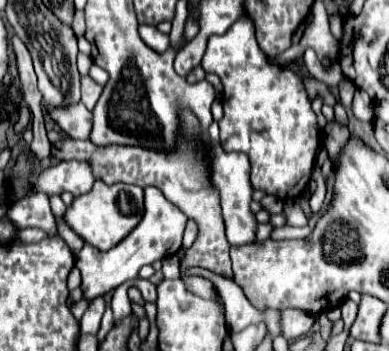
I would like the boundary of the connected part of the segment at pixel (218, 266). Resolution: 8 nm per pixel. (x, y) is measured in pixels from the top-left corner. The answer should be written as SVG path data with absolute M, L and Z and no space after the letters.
M63 138L55 144L51 144L51 156L59 160L89 160L93 164L95 178L101 178L107 184L125 182L125 184L137 184L141 188L157 186L165 198L173 204L177 204L187 218L193 218L199 224L199 236L195 244L183 252L183 258L179 260L179 268L191 268L199 266L205 270L211 270L223 278L233 278L231 272L231 260L229 260L229 242L225 238L223 230L223 218L219 210L219 194L209 184L207 174L207 156L201 150L191 150L191 142L183 142L177 152L173 154L161 154L155 150L145 150L139 146L93 146L89 140L75 140L75 138Z

